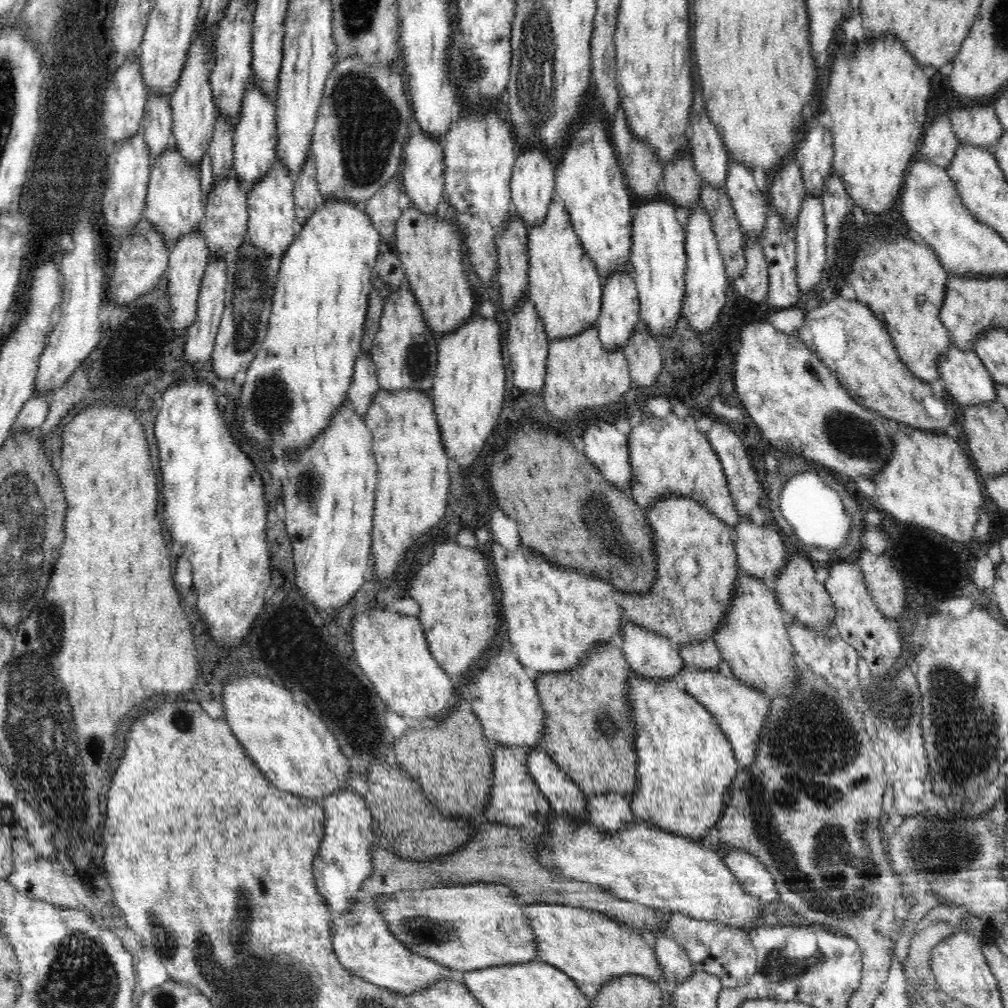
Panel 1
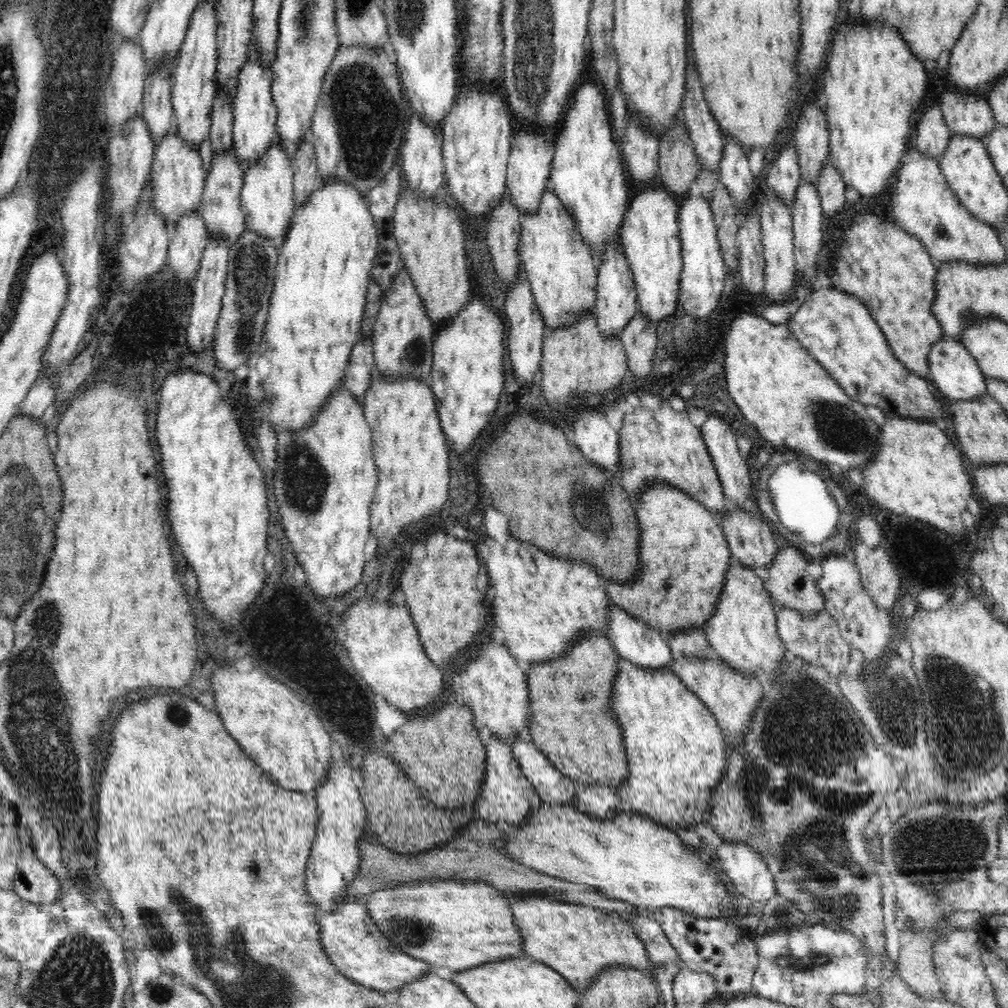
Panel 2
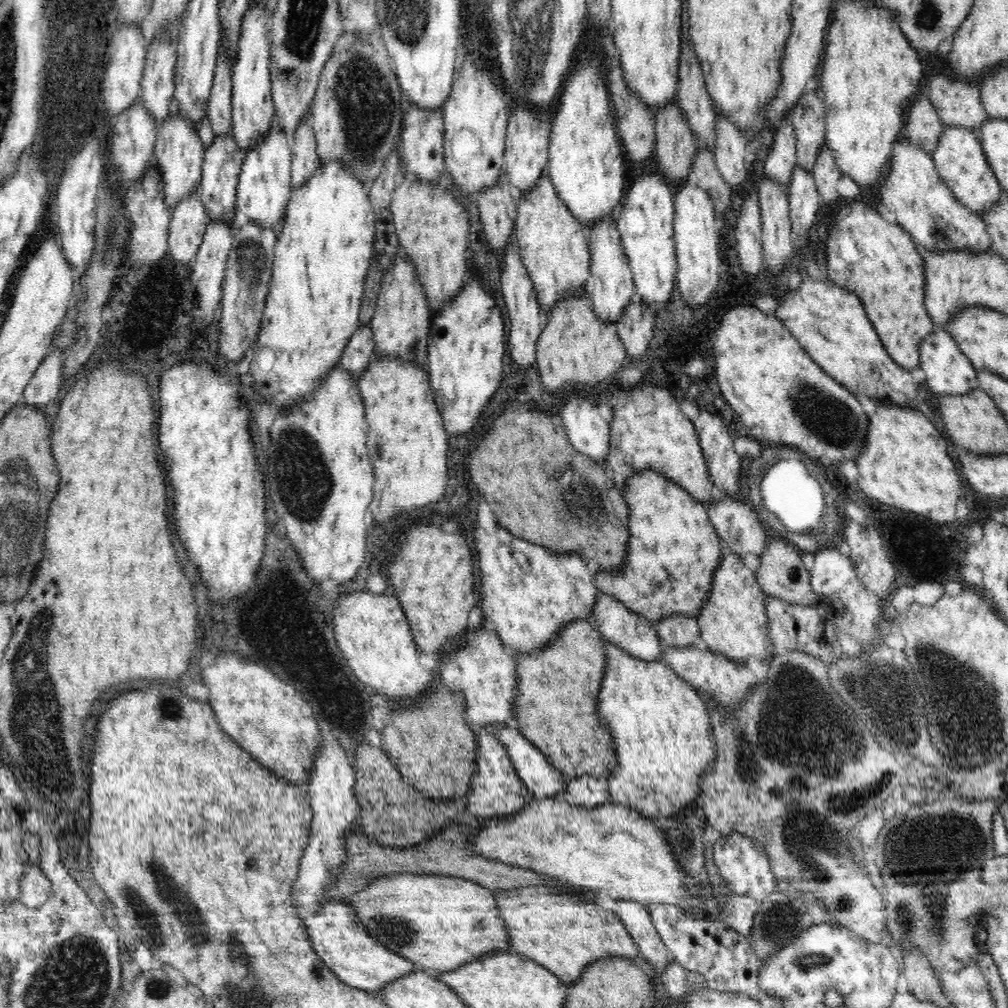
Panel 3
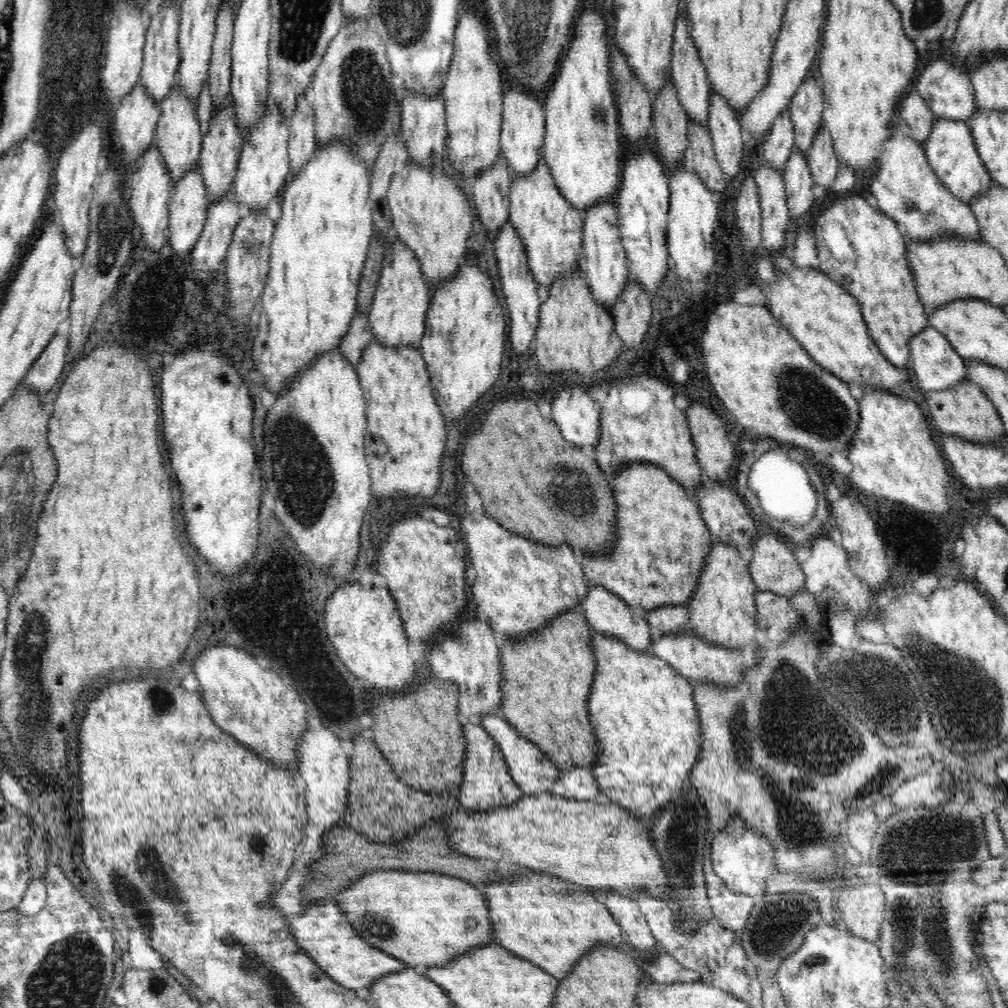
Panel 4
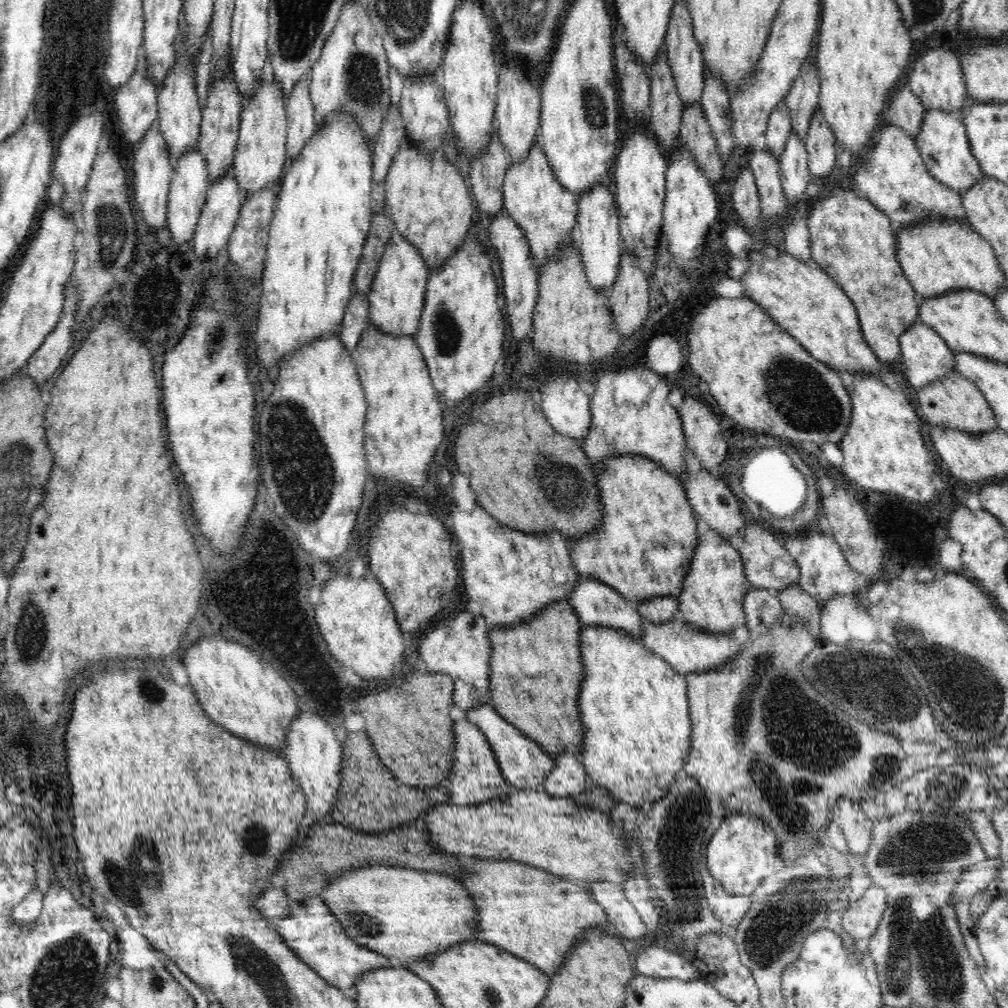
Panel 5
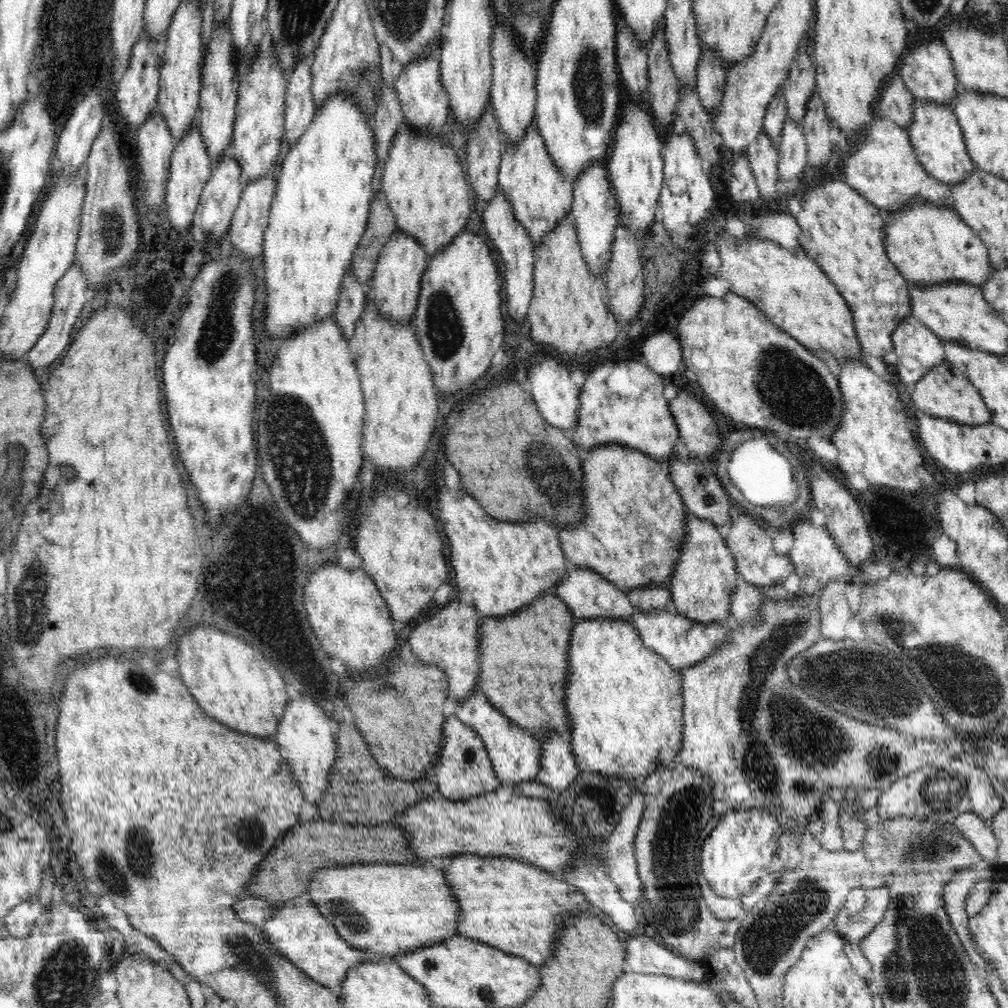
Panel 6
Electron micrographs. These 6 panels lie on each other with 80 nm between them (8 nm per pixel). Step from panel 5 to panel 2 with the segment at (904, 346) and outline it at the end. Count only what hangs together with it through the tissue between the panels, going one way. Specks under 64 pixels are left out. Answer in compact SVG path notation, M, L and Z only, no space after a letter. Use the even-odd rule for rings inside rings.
M942 335L936 342L932 343L928 351L928 369L930 369L928 380L933 382L936 388L949 399L968 400L987 393L986 376L978 367L976 359L960 341L948 337L948 335Z

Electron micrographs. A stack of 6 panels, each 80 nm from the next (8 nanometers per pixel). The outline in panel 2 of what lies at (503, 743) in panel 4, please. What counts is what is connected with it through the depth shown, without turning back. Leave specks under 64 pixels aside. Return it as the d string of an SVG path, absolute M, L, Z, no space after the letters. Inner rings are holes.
M529 734L516 736L510 744L524 777L532 783L544 803L573 804L577 785L552 765L550 759L531 742Z

